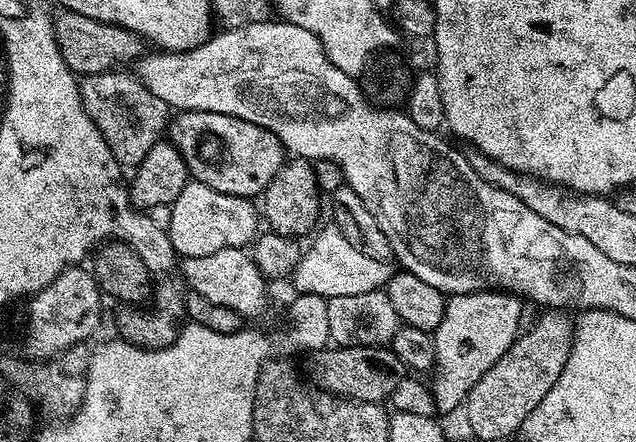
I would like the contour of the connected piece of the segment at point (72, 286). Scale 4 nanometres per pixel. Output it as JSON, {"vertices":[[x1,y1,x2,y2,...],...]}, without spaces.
{"vertices":[[75,265,62,271,49,287,36,292,28,301,29,312,25,322,22,353,31,360,47,361,72,345,86,343,101,322,101,298,103,299,102,291,88,269]]}

